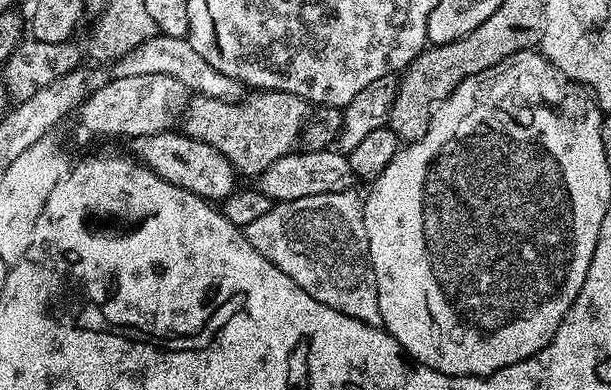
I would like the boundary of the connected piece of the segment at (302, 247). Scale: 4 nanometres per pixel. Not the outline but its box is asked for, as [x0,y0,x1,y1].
[244,189,382,327]

